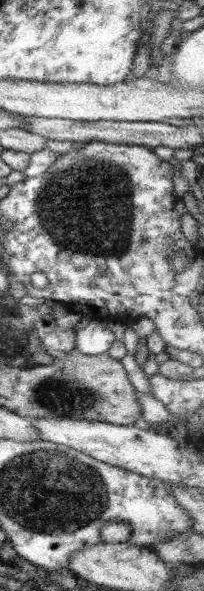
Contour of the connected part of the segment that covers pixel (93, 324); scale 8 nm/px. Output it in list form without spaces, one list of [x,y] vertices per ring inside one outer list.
[[[92,317],[92,321],[75,333],[75,351],[88,356],[107,353],[115,336],[103,319]]]

